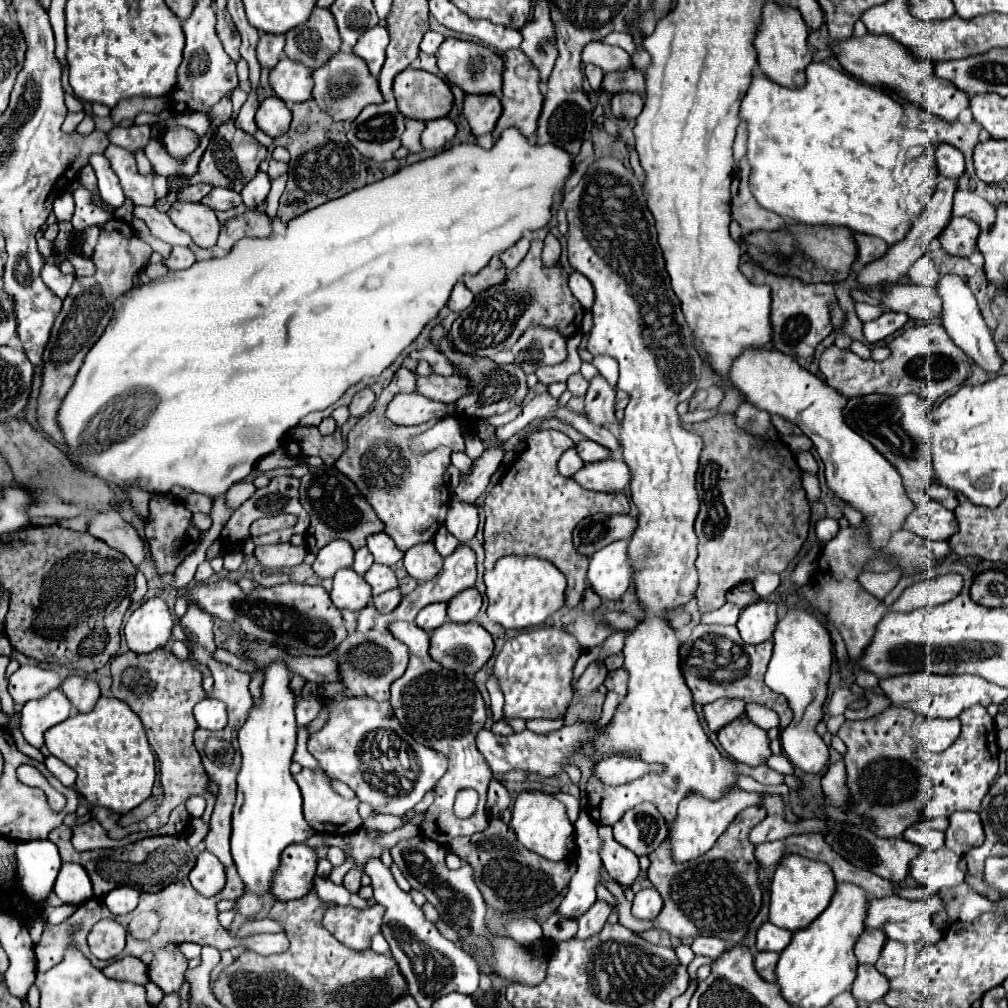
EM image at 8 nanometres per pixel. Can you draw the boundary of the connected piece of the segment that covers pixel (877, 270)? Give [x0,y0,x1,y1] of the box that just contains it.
[856,179,956,287]

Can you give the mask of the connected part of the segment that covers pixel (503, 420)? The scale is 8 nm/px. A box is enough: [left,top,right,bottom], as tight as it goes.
[488,405,522,427]

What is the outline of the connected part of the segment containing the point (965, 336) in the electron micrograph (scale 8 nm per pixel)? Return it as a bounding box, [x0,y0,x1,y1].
[938,275,1004,373]

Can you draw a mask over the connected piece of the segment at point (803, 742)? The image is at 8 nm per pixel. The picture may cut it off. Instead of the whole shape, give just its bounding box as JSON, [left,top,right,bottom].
[766,609,832,773]

